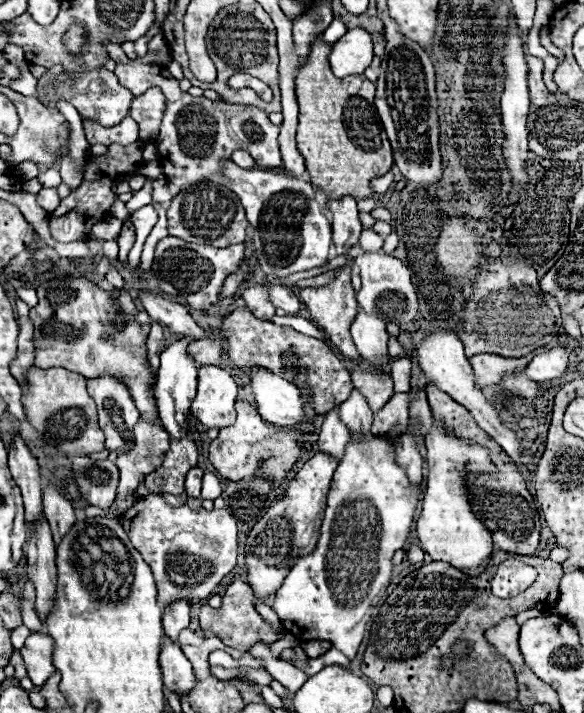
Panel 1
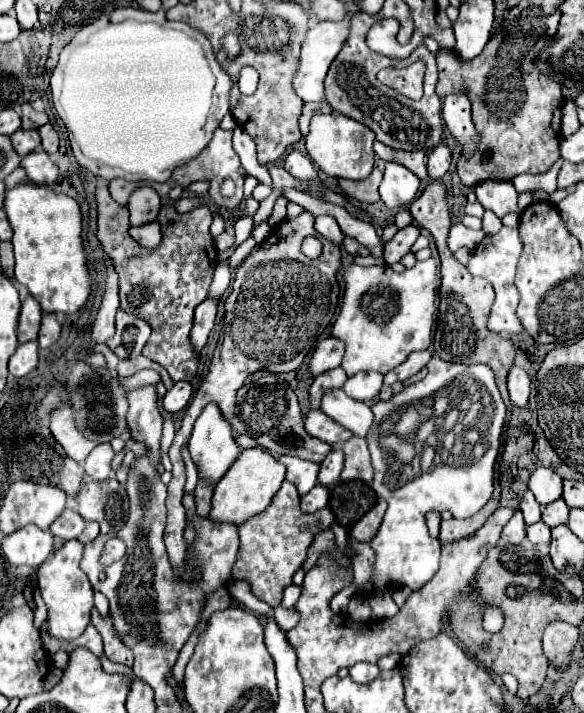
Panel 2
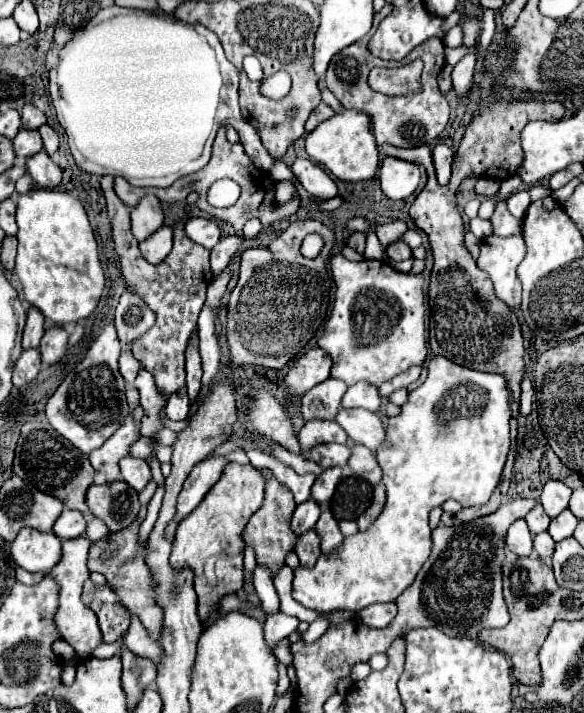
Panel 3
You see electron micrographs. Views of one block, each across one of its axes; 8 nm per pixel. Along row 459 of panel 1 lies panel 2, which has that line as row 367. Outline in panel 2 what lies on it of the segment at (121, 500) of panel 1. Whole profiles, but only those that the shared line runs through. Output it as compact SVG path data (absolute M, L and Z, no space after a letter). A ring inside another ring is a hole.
M140 356L140 358L134 358L134 360L120 360L120 364L118 364L118 374L120 374L120 376L132 376L132 374L144 370L144 368L156 370L156 372L162 376L162 382L164 382L164 386L166 386L168 390L174 386L174 382L172 382L172 378L168 376L168 372L166 372L160 364L148 360L146 356Z

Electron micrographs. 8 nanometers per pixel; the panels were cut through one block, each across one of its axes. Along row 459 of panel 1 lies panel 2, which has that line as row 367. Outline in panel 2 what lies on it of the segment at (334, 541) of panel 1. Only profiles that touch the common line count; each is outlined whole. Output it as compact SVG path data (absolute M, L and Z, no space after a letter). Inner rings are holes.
M434 260L416 262L414 268L404 270L402 274L394 272L390 266L370 266L362 268L352 264L344 272L346 280L346 292L342 300L342 310L332 326L332 336L346 342L346 352L342 360L342 368L348 376L354 376L356 372L364 370L376 370L380 374L386 374L394 370L398 364L402 364L412 352L426 350L432 344L432 326L434 316L438 310L438 266Z

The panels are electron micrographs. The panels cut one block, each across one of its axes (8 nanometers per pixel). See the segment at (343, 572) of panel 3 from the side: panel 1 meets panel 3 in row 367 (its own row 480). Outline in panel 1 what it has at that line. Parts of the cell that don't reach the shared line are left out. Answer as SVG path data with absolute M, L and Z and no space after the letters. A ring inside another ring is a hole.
M436 422L426 440L428 440L426 448L428 448L430 474L428 474L422 514L416 522L420 546L424 552L432 556L432 560L448 562L454 568L478 568L492 554L492 534L476 516L472 516L474 512L470 510L464 482L468 474L496 472L496 468L488 460L486 448L476 444L466 444L456 436L448 436L446 432L440 432Z

